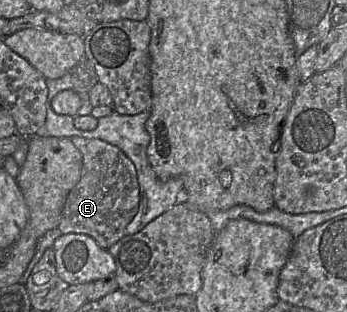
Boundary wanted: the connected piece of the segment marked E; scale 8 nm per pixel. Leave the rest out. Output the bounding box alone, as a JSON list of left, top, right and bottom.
[58,138,140,249]

